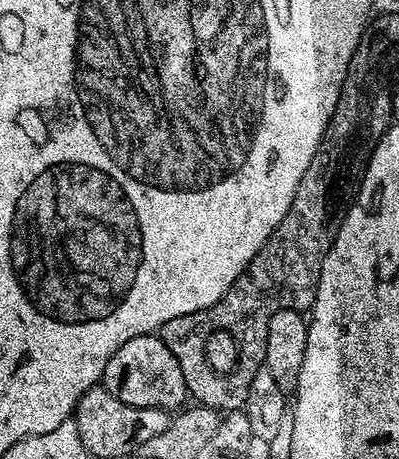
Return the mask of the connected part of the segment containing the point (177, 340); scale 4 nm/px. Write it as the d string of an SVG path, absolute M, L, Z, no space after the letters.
M193 313L171 319L167 323L163 323L159 330L161 341L167 343L171 355L175 355L175 359L179 359L179 367L183 371L188 396L192 400L194 397L197 400L194 402L200 403L206 409L240 410L244 406L245 400L249 398L249 384L253 382L255 375L263 366L258 361L245 361L245 365L234 364L230 368L230 373L216 373L216 368L212 364L201 365L201 357L207 350L203 348L201 341L197 341L197 337L193 337L193 333L197 333L197 325L193 325Z

